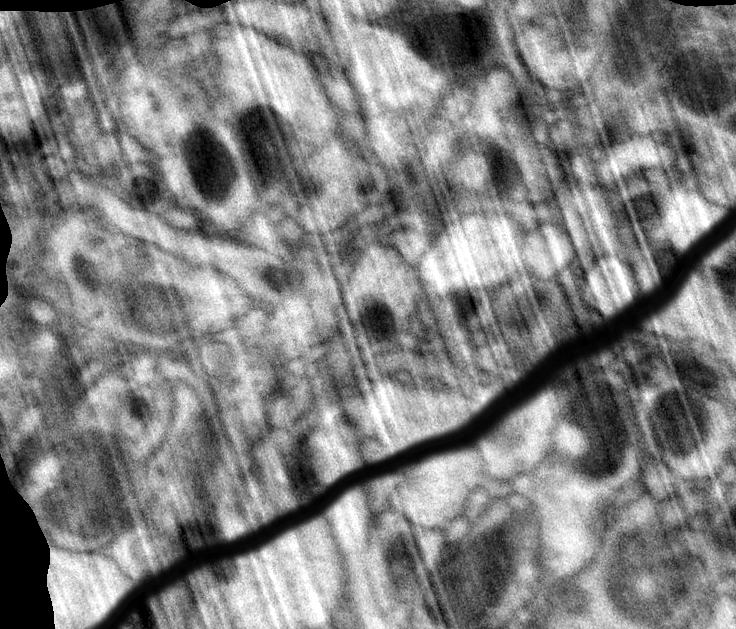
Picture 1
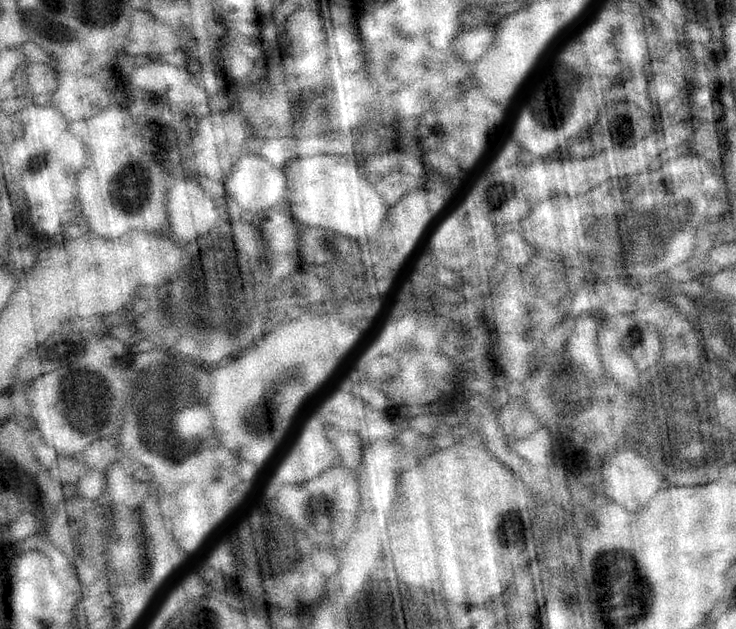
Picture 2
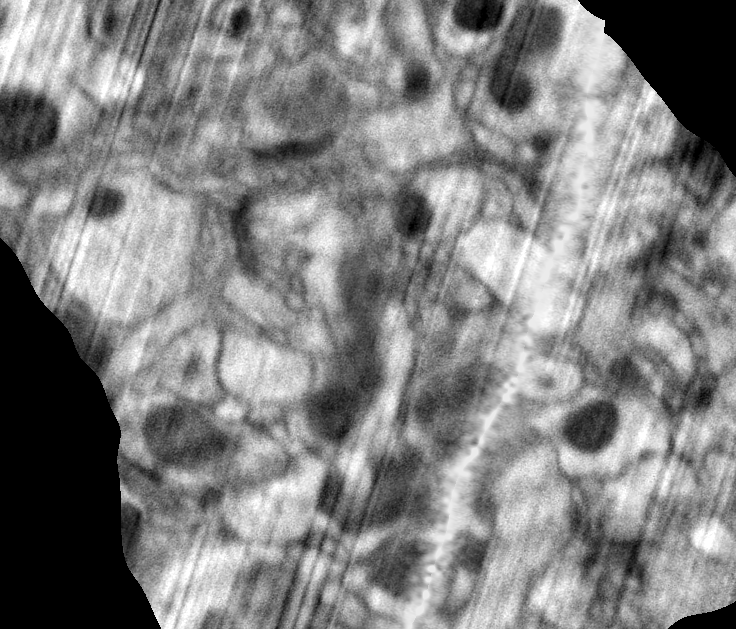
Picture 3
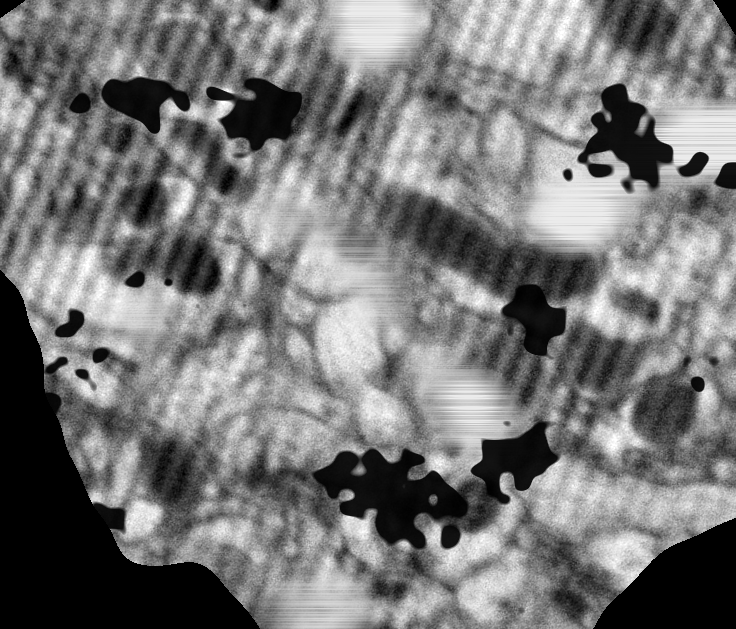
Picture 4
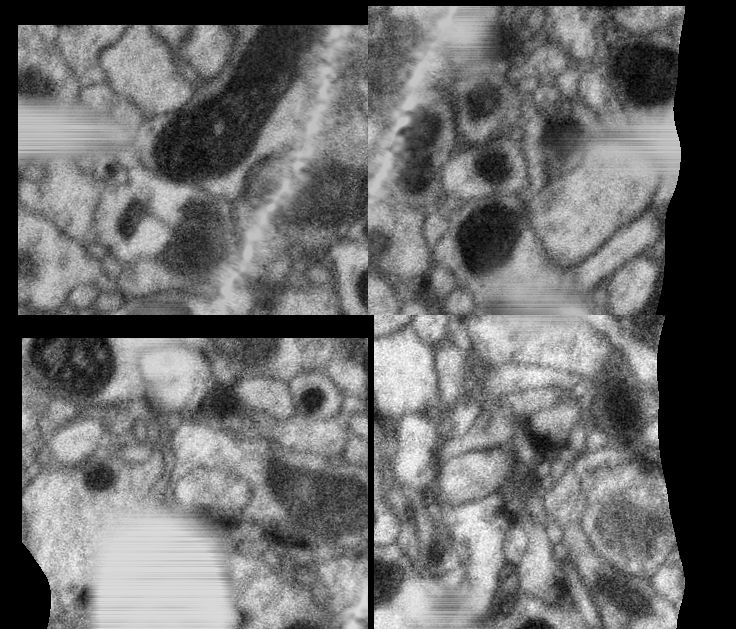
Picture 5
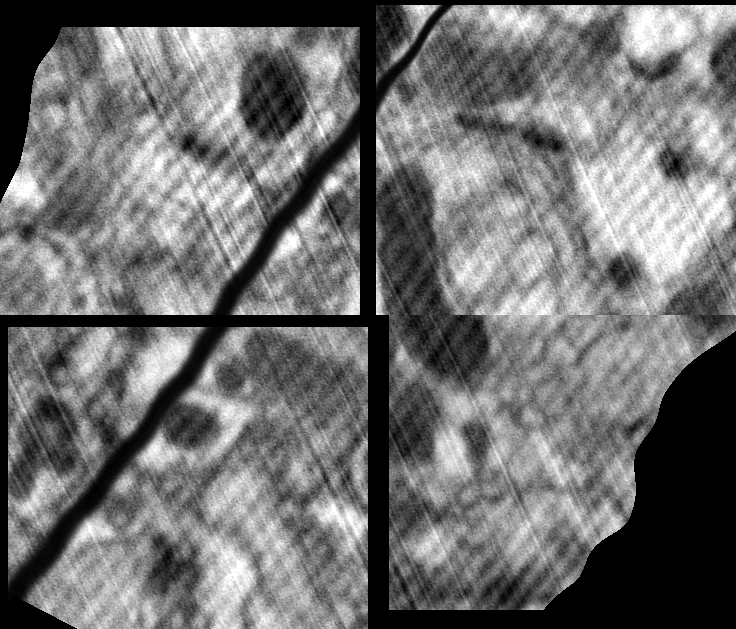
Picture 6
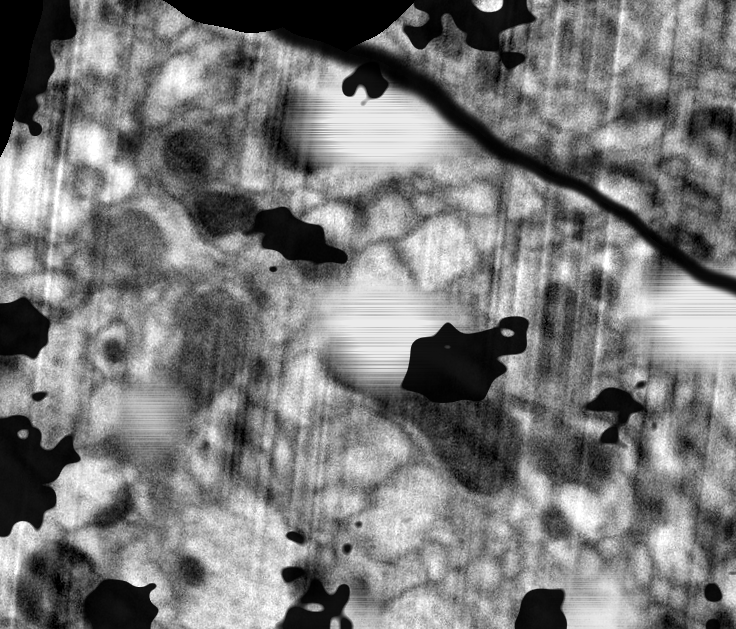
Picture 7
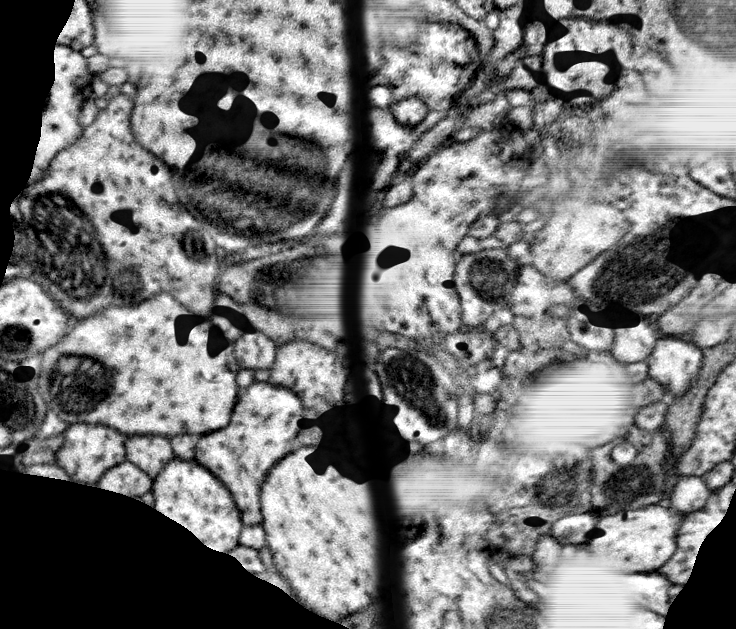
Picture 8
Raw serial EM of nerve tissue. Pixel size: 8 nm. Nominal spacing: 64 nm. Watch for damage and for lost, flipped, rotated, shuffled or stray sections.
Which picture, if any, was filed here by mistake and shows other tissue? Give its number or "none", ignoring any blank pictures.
8

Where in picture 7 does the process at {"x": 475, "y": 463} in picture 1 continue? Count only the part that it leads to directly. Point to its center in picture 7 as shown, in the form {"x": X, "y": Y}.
{"x": 396, "y": 519}

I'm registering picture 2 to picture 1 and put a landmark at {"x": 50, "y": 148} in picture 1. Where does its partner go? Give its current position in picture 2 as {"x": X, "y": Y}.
{"x": 717, "y": 95}

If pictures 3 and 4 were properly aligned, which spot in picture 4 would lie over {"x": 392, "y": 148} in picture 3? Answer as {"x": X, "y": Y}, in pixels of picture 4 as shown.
{"x": 306, "y": 195}

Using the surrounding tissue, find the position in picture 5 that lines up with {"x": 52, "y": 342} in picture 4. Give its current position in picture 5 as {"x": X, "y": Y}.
{"x": 644, "y": 242}

